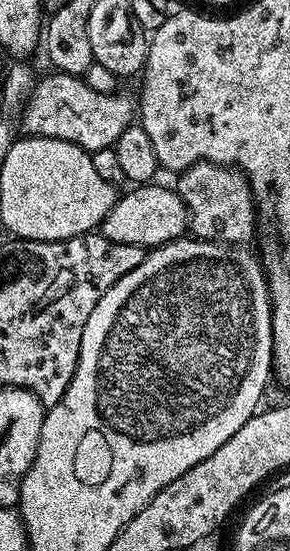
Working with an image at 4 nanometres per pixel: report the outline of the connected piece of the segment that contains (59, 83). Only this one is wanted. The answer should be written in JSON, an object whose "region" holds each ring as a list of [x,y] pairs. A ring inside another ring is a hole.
{"region":[[[59,71],[49,74],[49,77],[41,76],[37,80],[24,104],[24,114],[20,117],[23,132],[34,137],[69,141],[89,151],[113,148],[118,135],[122,135],[122,131],[126,131],[126,127],[133,124],[137,116],[138,105],[133,94],[131,97],[123,91],[94,91],[80,77]]]}

